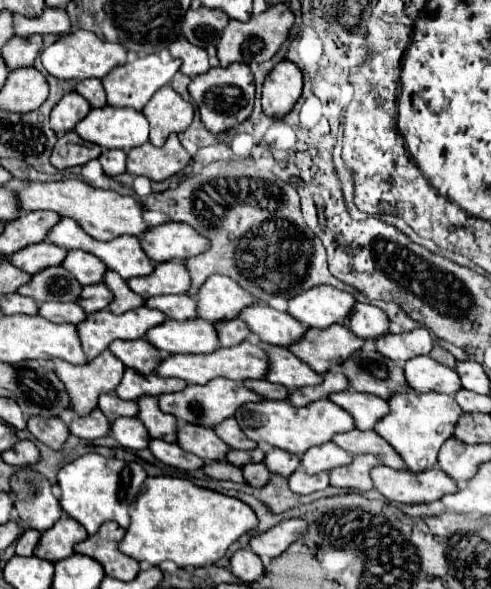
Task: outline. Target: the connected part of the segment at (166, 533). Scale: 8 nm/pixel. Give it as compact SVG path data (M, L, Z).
M154 476L146 478L138 498L132 504L130 526L126 528L118 548L122 554L152 566L172 560L180 568L198 568L218 562L226 554L228 546L256 524L258 518L252 508L238 498L200 488L186 478Z

